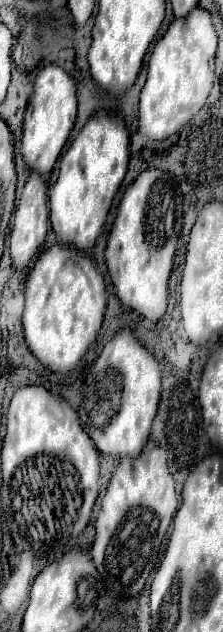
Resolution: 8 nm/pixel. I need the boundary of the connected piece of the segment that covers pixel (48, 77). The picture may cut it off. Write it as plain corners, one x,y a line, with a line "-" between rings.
47,66
39,72
35,86
33,86
33,94
27,102
27,110
25,110
25,120
23,120
23,158
27,162
29,168
35,168
41,176
49,178
55,160
59,158
73,122
77,116
77,86
73,82
73,78
59,66

